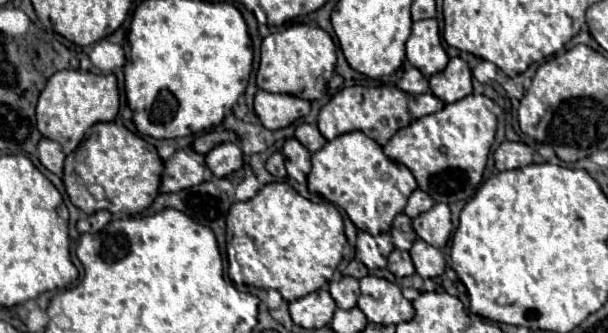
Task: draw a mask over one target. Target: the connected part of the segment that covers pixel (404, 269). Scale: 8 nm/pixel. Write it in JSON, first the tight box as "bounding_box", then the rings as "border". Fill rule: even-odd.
{"bounding_box":[387,249,415,277],"border":[[[393,249],[391,251],[387,269],[395,277],[407,277],[407,275],[413,275],[415,273],[415,267],[413,267],[413,261],[411,261],[409,253],[407,251],[399,251],[399,249]]]}

